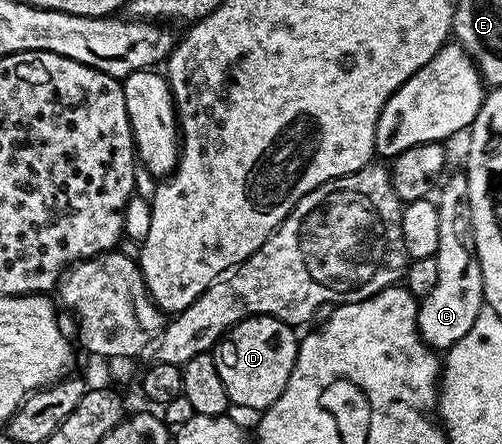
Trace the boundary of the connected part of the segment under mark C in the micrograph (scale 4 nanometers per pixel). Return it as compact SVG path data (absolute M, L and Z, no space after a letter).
M464 172L451 174L440 183L439 193L435 198L439 212L439 248L435 255L439 264L439 280L435 283L431 296L420 299L417 308L417 331L421 333L423 341L437 352L447 351L456 342L463 340L463 336L471 332L471 324L475 324L481 307L486 305L467 176Z

